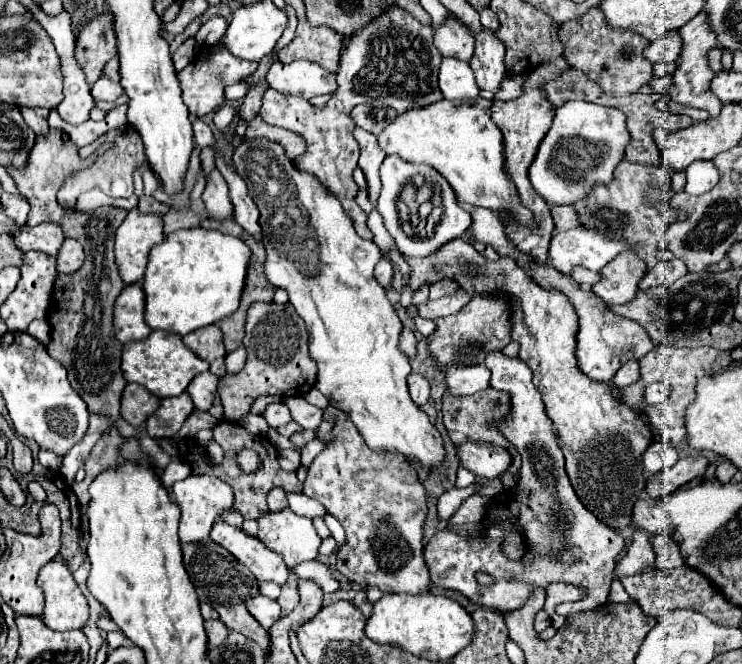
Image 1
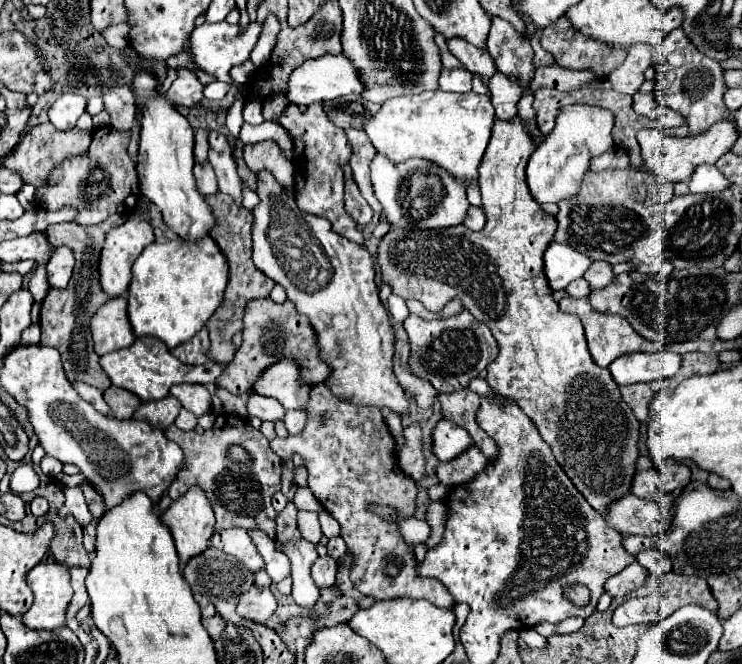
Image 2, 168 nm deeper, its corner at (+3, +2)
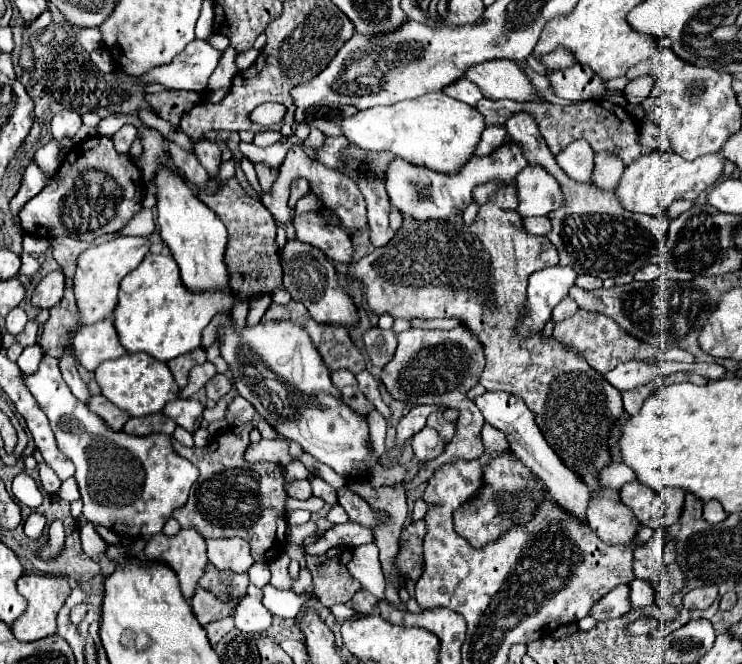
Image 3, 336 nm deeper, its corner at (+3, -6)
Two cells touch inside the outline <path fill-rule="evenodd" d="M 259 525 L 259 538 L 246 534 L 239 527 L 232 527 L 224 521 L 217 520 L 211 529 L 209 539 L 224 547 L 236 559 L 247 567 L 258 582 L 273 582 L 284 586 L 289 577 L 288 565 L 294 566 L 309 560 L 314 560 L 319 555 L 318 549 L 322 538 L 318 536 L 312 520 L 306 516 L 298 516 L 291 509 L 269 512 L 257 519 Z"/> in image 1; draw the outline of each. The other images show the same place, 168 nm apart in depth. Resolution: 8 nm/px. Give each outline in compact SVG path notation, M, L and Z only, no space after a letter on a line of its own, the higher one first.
M291 509L269 512L257 519L259 539L264 546L283 557L288 565L294 566L319 555L322 538L318 536L312 520L298 516Z
M217 520L209 539L224 547L247 567L258 582L273 582L284 586L289 577L288 564L275 551L264 546L259 538L246 534L239 527L232 527Z

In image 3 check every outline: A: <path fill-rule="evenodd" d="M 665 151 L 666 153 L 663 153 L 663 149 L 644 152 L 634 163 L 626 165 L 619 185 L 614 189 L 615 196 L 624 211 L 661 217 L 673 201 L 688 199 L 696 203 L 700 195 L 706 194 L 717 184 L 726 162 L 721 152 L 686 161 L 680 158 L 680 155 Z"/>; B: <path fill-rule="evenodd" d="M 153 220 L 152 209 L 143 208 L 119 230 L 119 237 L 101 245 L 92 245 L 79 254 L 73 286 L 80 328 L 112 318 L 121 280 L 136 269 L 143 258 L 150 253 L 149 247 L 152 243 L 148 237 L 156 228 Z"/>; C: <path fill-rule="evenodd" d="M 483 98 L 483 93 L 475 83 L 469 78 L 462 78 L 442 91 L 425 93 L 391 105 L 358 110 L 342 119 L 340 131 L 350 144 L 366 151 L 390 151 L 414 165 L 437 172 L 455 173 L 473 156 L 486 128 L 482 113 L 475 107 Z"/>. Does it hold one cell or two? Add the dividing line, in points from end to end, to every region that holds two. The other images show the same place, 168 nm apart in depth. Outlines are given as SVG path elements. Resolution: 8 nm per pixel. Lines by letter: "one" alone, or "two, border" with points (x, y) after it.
A: one
B: two, border (119, 236), (133, 235), (145, 236), (147, 238)
C: two, border (442, 92), (458, 100), (474, 106)

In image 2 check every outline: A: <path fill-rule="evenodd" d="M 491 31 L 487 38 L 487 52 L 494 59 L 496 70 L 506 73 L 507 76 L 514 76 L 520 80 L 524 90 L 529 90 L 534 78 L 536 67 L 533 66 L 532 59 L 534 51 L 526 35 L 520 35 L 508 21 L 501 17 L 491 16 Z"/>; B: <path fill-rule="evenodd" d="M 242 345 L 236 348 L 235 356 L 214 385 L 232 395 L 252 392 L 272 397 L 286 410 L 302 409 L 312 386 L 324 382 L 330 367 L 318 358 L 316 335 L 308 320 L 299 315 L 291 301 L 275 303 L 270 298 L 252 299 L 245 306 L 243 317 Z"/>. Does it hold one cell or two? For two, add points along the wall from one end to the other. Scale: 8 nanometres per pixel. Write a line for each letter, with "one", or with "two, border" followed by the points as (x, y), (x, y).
A: one
B: two, border (311, 386), (299, 377), (294, 362), (284, 359), (269, 367), (251, 390)

